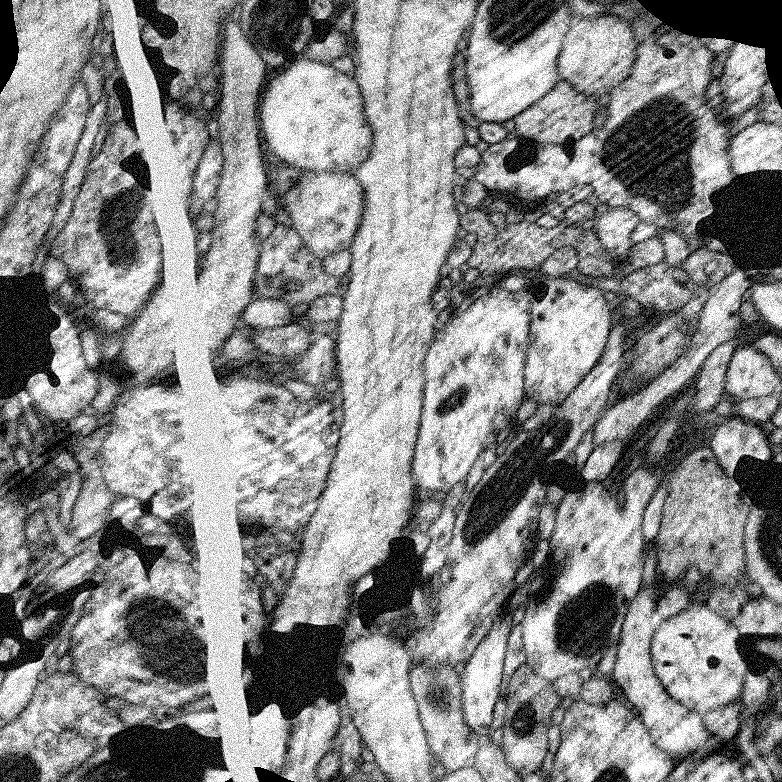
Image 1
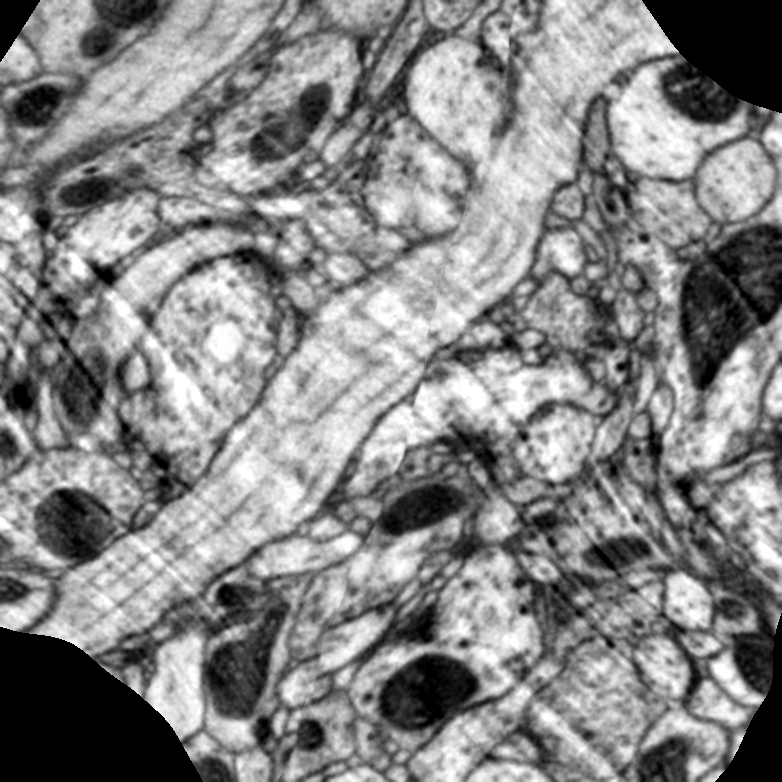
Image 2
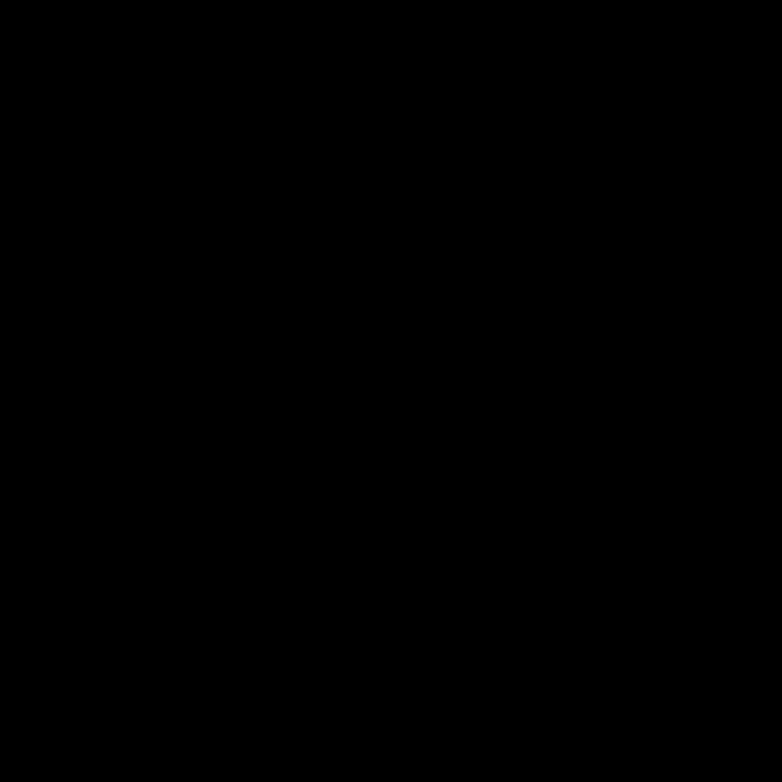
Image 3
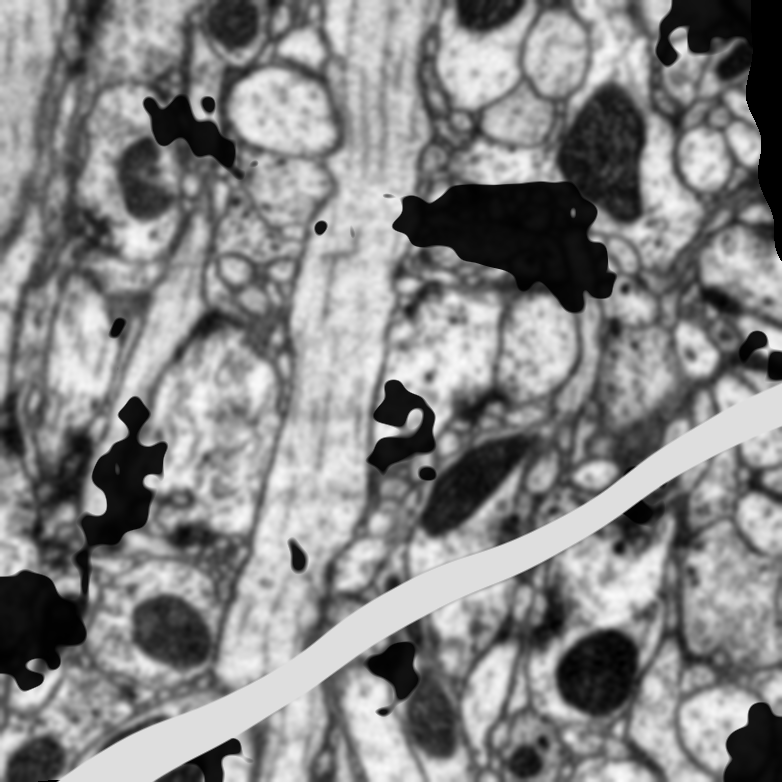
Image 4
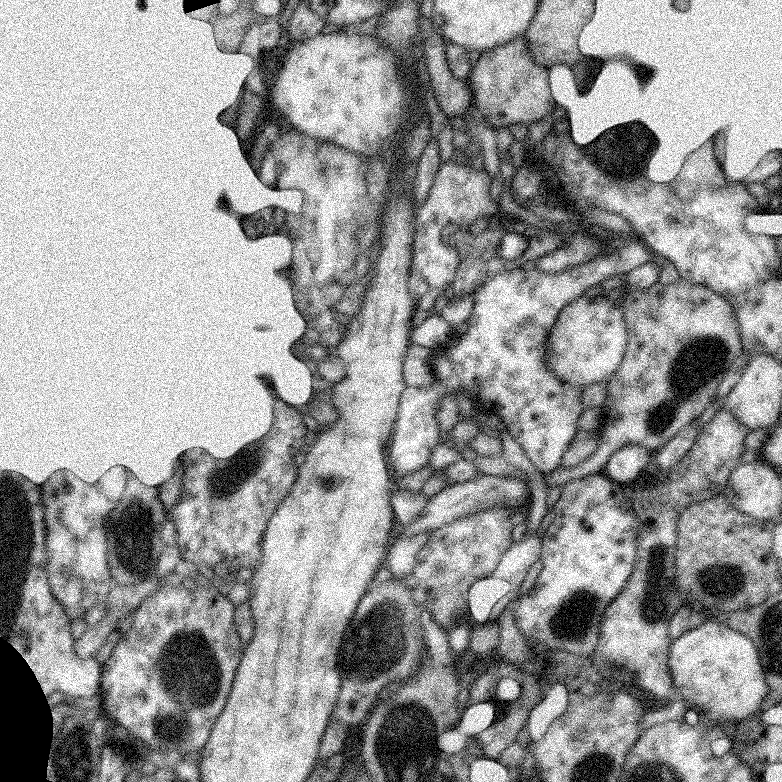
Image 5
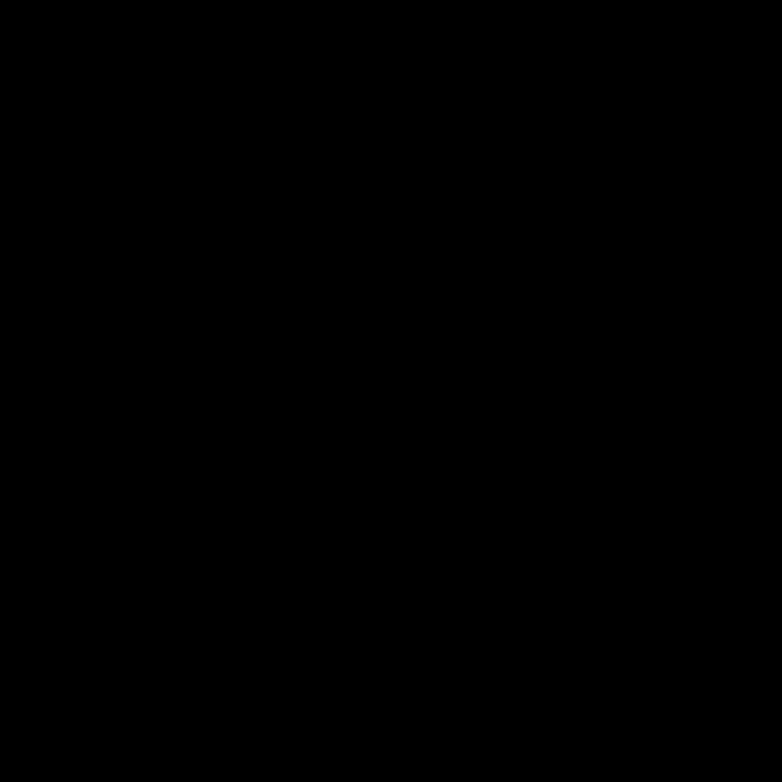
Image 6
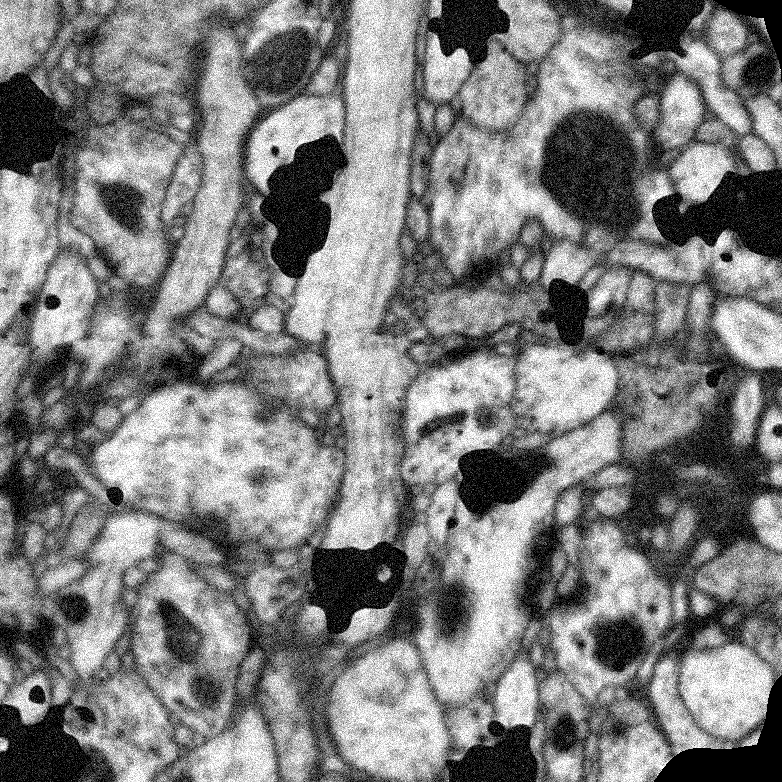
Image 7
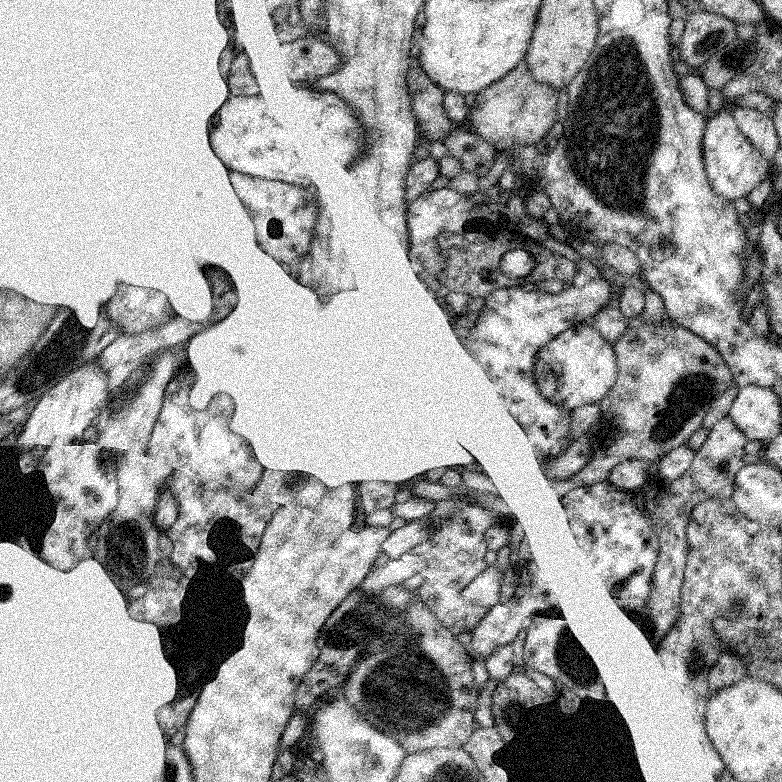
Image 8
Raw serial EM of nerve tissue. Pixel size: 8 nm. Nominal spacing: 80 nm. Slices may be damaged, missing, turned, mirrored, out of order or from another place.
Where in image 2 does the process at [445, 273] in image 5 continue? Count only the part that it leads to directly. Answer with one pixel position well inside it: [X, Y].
[564, 252]

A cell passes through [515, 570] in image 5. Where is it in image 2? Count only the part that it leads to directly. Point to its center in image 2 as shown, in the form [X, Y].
[329, 651]

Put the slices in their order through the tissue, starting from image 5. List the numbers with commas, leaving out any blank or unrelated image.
5, 8, 2, 4, 1, 7

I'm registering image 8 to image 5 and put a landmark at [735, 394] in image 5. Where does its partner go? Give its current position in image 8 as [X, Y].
[731, 410]

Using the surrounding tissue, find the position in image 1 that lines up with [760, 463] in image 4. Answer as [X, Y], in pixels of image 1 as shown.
[747, 393]

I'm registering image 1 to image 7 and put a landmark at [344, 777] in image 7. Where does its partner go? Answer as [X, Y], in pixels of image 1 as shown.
[349, 738]

